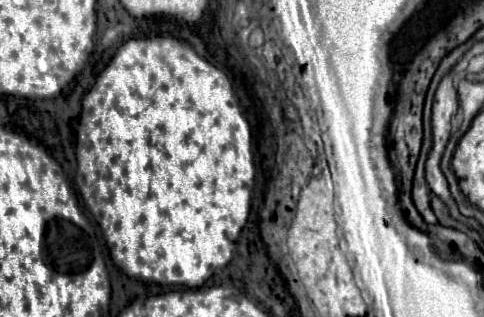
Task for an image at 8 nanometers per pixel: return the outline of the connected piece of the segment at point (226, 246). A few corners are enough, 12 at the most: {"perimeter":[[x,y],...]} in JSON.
{"perimeter":[[172,35],[82,99],[76,187],[126,275],[202,287],[251,128]]}

